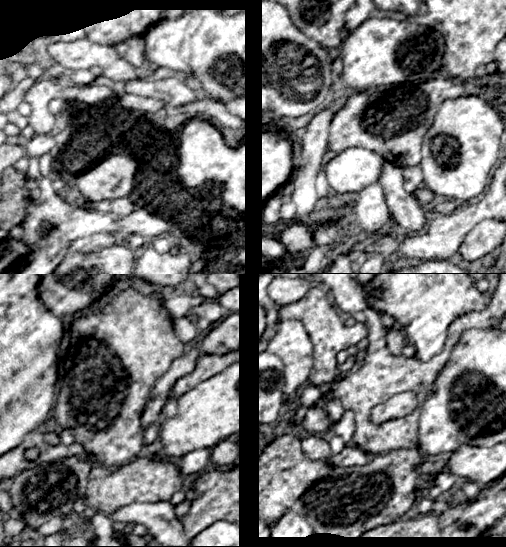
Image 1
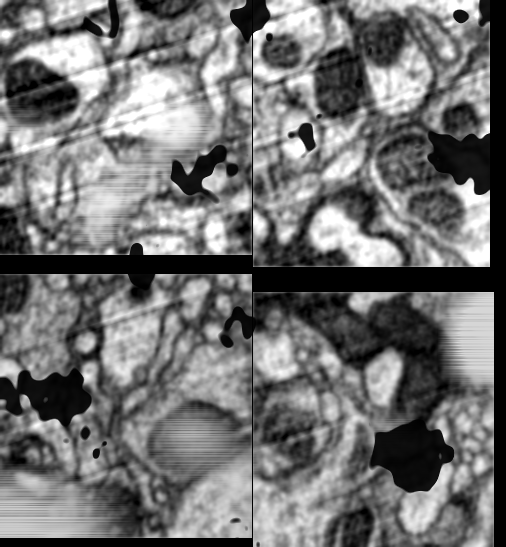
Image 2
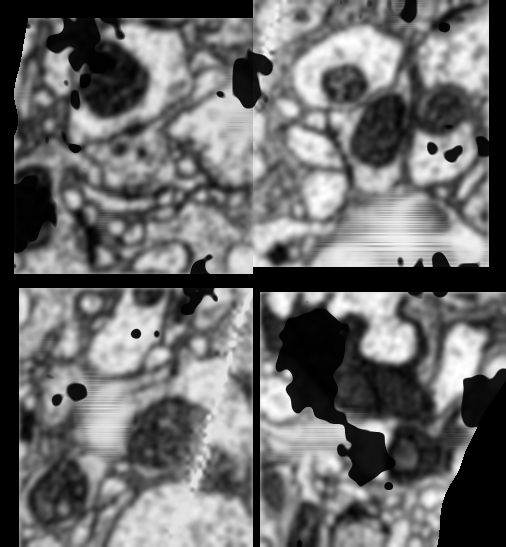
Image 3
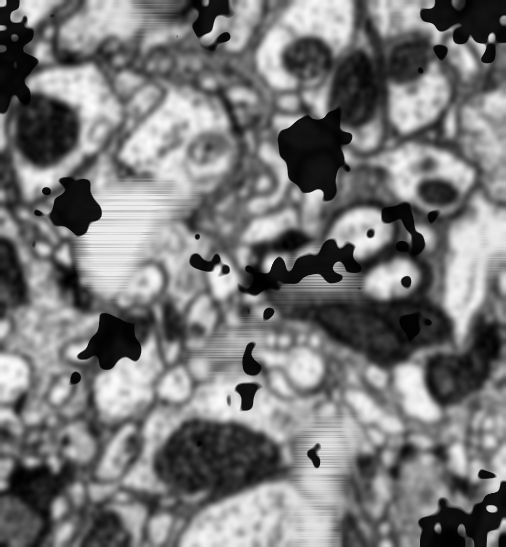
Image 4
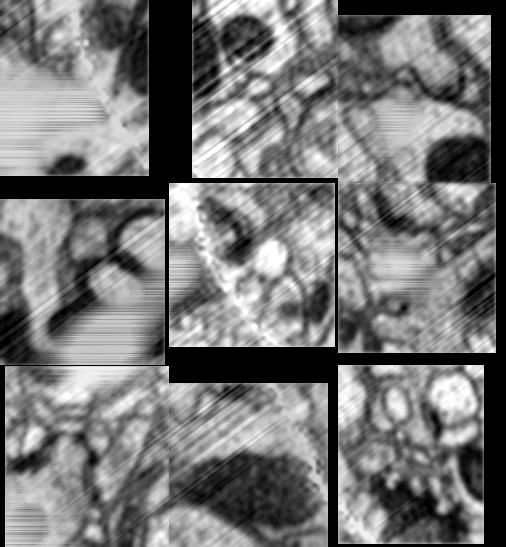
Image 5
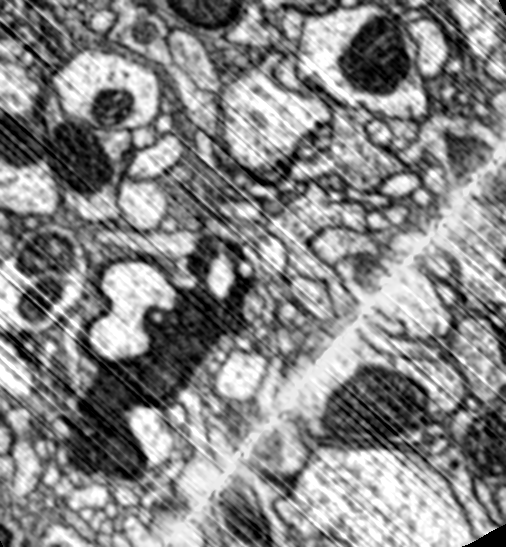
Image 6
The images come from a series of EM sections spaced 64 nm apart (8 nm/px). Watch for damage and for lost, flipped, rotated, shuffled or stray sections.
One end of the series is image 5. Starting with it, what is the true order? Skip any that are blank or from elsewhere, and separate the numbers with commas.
5, 4, 3, 6, 1, 2

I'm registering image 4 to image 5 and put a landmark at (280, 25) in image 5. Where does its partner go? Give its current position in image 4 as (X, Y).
(277, 40)

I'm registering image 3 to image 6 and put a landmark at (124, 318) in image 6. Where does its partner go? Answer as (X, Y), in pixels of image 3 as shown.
(381, 321)

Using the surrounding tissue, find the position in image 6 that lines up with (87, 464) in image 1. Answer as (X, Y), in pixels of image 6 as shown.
(460, 405)

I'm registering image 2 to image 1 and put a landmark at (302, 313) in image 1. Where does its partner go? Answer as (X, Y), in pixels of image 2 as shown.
(189, 232)

